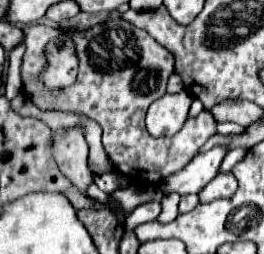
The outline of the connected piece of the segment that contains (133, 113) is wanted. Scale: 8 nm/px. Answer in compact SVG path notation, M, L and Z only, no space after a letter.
M110 17L104 23L94 25L88 31L72 31L72 35L66 35L76 49L76 57L78 57L78 79L74 85L64 87L64 89L44 89L46 85L40 79L42 69L48 67L48 59L46 59L46 45L54 39L58 39L58 29L52 27L44 27L44 25L34 25L32 29L26 29L26 53L22 59L22 83L24 83L24 95L42 111L68 111L68 113L80 113L86 115L90 119L94 119L100 127L102 127L102 145L104 151L108 155L108 159L112 161L112 165L124 175L128 177L128 181L132 183L142 183L142 185L158 185L164 179L168 179L170 175L178 173L180 169L184 169L192 157L198 155L200 147L216 135L216 119L214 115L210 115L207 110L202 111L198 117L188 118L180 131L174 137L152 137L146 131L144 125L144 115L146 109L150 107L152 101L156 101L158 97L162 97L166 93L166 83L168 77L174 73L174 55L170 51L166 51L162 45L158 45L146 31L130 25L128 21L120 19L120 17Z

